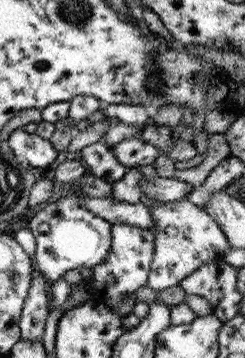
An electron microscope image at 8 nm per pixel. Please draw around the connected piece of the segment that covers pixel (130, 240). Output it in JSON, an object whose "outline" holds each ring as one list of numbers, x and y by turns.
{"outline":[[113,223,110,226,110,249,105,260,91,268,88,281,89,300,104,302,111,311,121,313,123,318,131,313,131,307,137,302,132,292,147,285,147,273,153,257,153,234,129,223]]}

